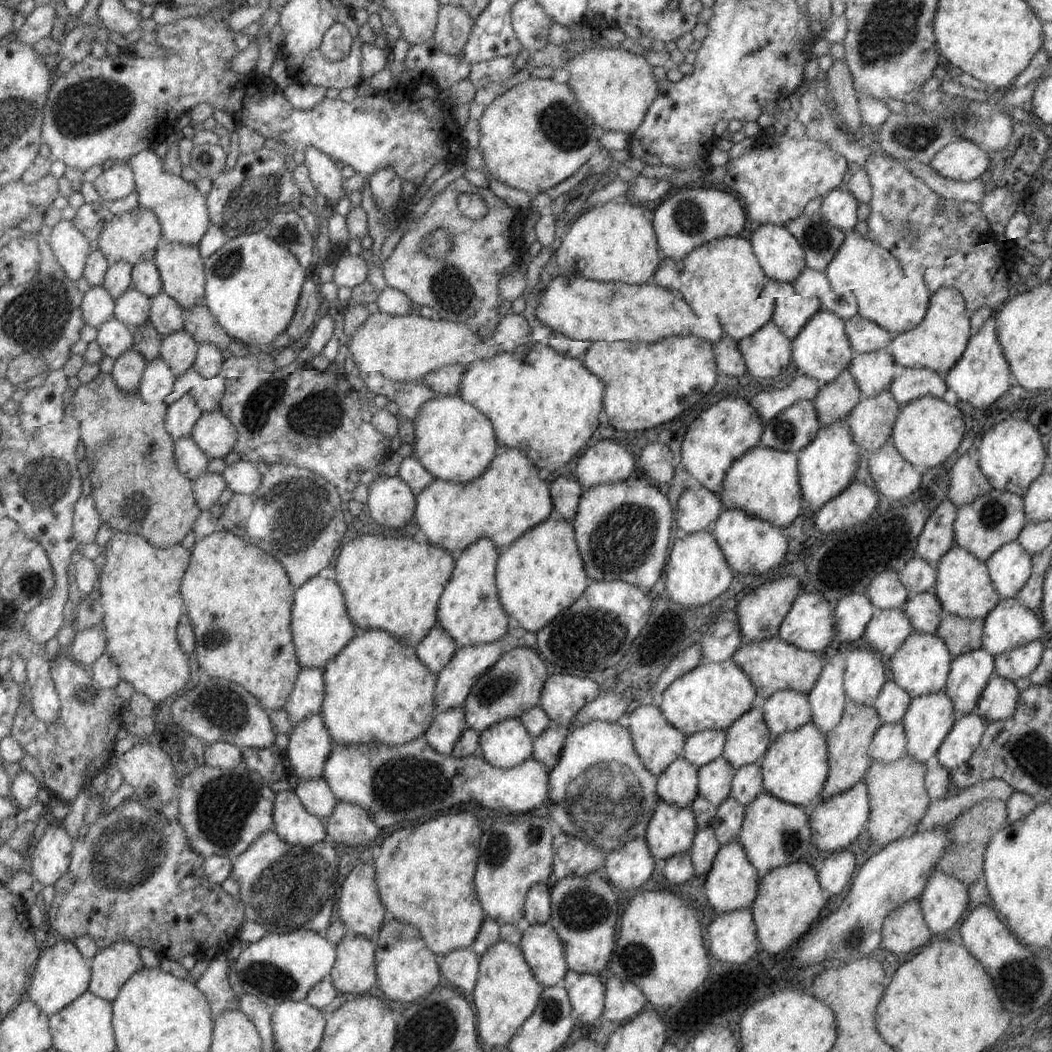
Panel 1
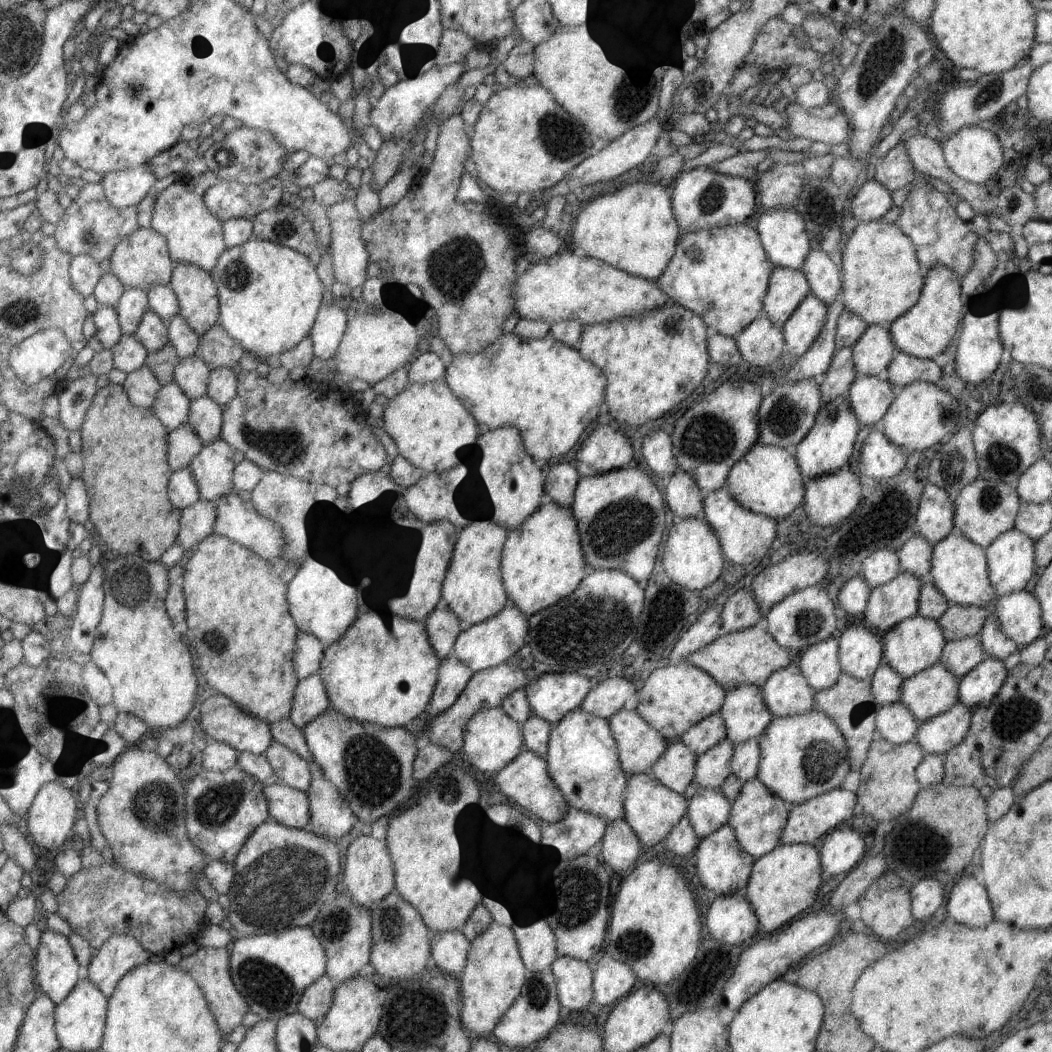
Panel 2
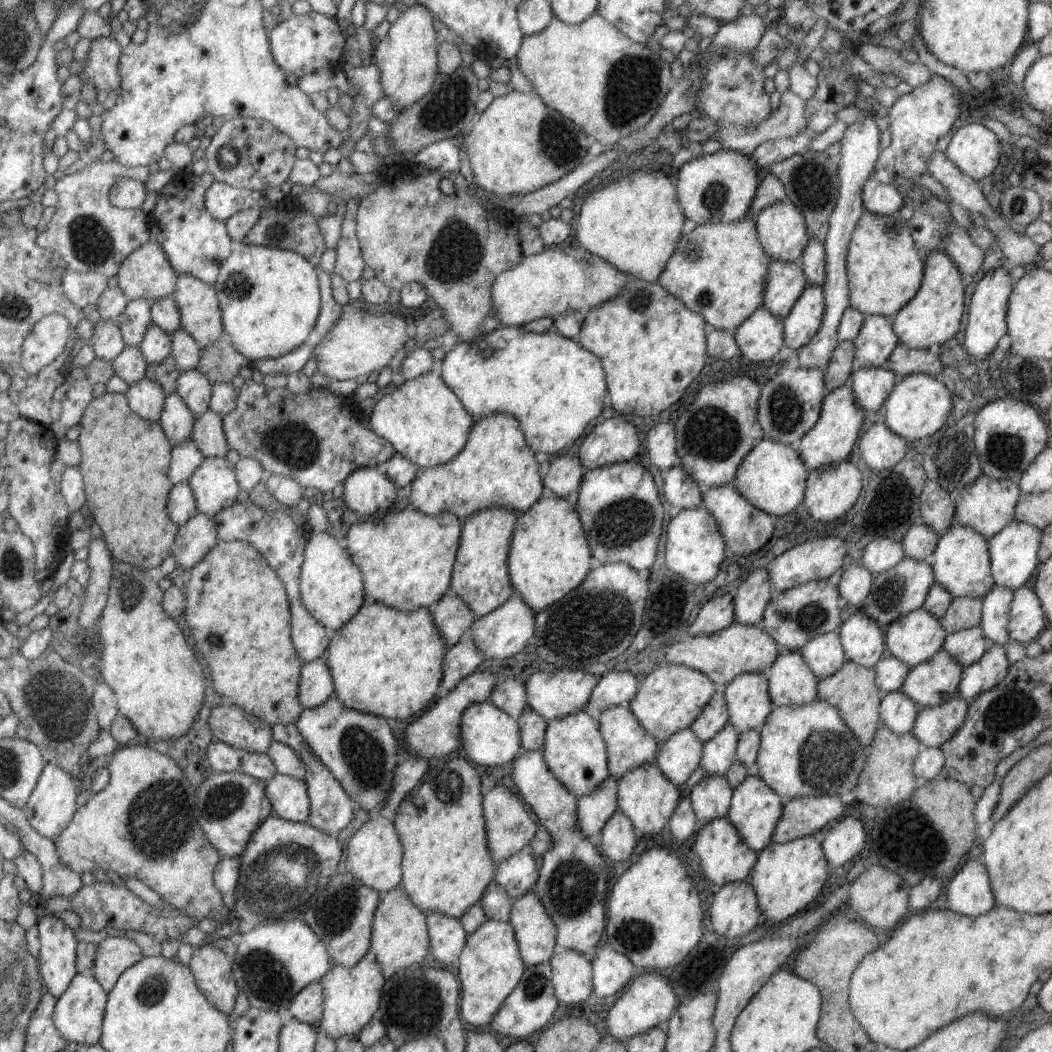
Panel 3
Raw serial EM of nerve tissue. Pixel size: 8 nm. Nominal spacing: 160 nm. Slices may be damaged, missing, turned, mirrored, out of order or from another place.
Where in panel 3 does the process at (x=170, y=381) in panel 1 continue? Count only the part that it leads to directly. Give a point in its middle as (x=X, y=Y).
(x=175, y=419)

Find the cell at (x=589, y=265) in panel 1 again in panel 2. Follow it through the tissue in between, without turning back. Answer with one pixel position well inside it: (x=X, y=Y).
(x=634, y=229)

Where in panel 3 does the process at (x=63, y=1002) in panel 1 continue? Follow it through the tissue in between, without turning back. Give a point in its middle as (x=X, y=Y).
(x=56, y=957)

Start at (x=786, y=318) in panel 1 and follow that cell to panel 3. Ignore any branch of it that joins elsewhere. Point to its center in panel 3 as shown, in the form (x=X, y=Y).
(x=786, y=280)

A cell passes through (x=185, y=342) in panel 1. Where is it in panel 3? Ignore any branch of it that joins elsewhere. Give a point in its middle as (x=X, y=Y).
(x=195, y=390)

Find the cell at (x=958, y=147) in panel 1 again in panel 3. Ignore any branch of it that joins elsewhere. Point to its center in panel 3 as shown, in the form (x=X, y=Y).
(x=974, y=150)

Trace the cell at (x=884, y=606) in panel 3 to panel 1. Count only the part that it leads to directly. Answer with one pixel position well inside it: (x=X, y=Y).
(x=888, y=628)

